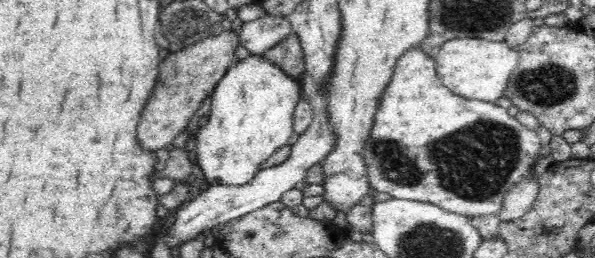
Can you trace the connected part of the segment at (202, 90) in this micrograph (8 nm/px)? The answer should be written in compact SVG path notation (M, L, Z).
M233 29L223 30L217 35L208 32L200 42L170 53L161 60L156 87L144 107L137 127L140 145L151 151L166 148L188 127L202 102L211 96L225 72L236 62L234 53L240 43L239 36Z

